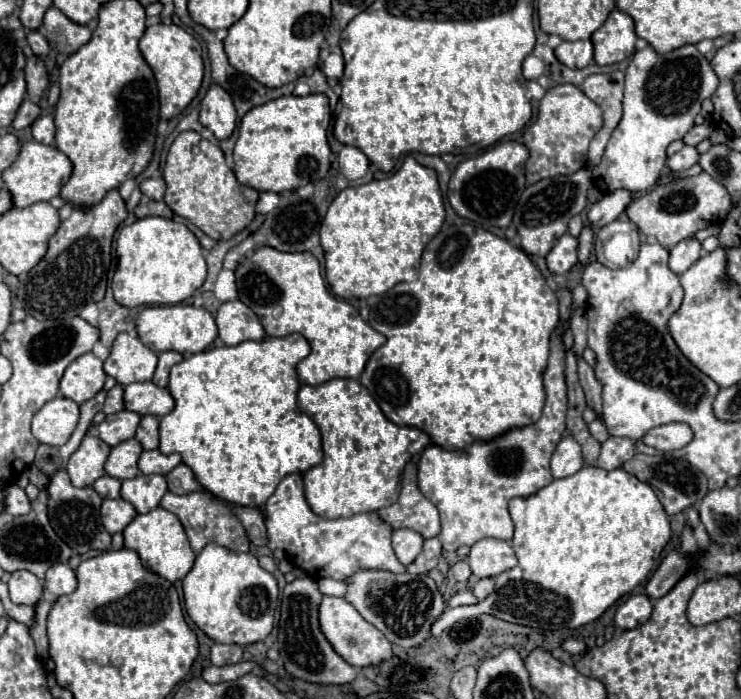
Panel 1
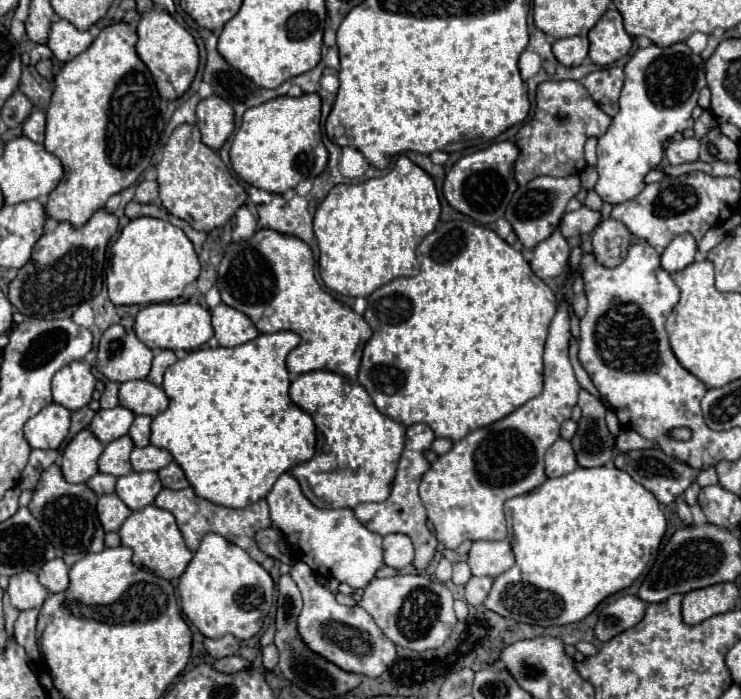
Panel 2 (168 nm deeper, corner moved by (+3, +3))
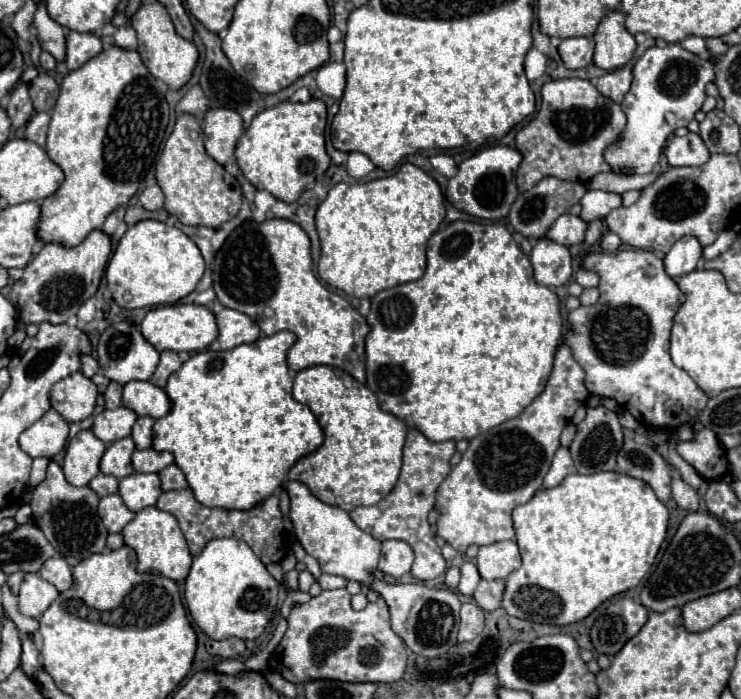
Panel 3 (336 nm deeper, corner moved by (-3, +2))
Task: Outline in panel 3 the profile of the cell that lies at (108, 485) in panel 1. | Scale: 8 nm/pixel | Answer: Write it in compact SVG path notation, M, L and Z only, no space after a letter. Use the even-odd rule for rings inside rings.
M98 474L96 478L92 478L90 488L102 498L108 494L116 494L118 492L118 478L116 476L106 476L106 474Z

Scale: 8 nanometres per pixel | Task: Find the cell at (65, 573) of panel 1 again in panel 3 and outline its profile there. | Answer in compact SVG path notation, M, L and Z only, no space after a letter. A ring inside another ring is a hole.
M60 554L44 562L44 566L40 568L40 576L54 584L58 592L66 592L72 586L72 568Z

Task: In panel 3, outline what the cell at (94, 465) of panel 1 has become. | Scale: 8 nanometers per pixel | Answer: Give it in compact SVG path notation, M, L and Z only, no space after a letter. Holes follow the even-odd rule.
M80 430L68 444L62 464L64 476L72 486L86 486L100 474L100 460L106 452L106 444L98 440L92 430Z

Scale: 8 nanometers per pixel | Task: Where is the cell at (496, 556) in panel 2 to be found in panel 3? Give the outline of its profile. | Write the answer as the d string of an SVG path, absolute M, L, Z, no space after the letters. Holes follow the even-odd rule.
M496 542L490 546L480 546L476 556L478 572L484 580L506 578L510 572L520 568L520 552L516 542Z

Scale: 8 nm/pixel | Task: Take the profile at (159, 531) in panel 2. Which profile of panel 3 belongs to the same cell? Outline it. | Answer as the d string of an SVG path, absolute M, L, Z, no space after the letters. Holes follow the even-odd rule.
M156 506L144 508L136 518L122 530L126 546L134 548L138 554L138 572L158 572L170 580L184 580L192 566L192 554L188 550L186 538L178 528L178 520L170 512L162 512Z

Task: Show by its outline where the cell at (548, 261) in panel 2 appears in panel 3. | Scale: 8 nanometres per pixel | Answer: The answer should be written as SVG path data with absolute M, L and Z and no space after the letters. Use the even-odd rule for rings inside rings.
M540 238L530 254L534 266L534 278L538 284L556 288L566 284L572 278L572 256L570 250L562 244L552 242L550 238Z

